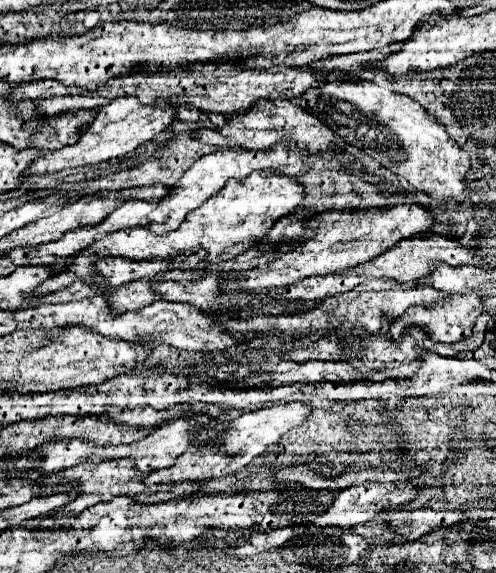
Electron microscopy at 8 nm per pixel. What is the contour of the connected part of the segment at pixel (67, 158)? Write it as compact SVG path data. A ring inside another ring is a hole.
M121 97L121 99L113 99L109 105L101 107L99 115L95 117L95 121L89 125L87 131L81 133L79 141L75 145L63 147L55 153L47 153L45 157L37 159L31 167L29 173L25 173L25 177L31 175L45 175L45 173L57 173L63 171L67 167L83 167L83 165L95 165L95 163L103 163L115 157L121 157L125 153L135 151L139 145L151 141L157 133L165 131L177 117L177 103L171 103L167 99L155 99L153 103L139 103L139 99L133 97Z

